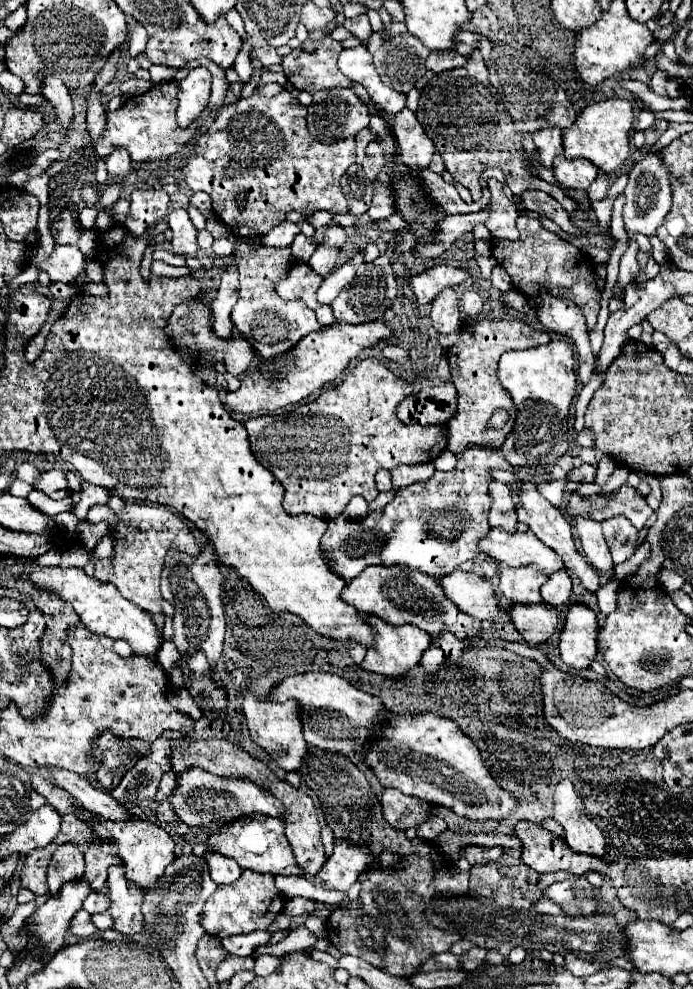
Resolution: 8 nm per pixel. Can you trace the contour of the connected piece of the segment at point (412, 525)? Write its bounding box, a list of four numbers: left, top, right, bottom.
[322,447,516,581]

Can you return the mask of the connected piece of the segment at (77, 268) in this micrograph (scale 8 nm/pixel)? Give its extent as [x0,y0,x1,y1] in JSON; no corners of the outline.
[30,247,86,281]

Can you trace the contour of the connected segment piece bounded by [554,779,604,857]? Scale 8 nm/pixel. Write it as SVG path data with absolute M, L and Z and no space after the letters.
M562 779L554 789L554 819L564 827L570 849L588 855L604 855L604 835L588 817L582 797L570 779Z

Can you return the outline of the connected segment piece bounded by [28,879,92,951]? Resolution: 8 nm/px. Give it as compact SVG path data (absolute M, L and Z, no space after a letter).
M86 879L68 881L60 887L58 895L50 895L48 901L28 919L48 951L58 951L64 945L70 919L82 909L82 903L90 893L92 889Z

